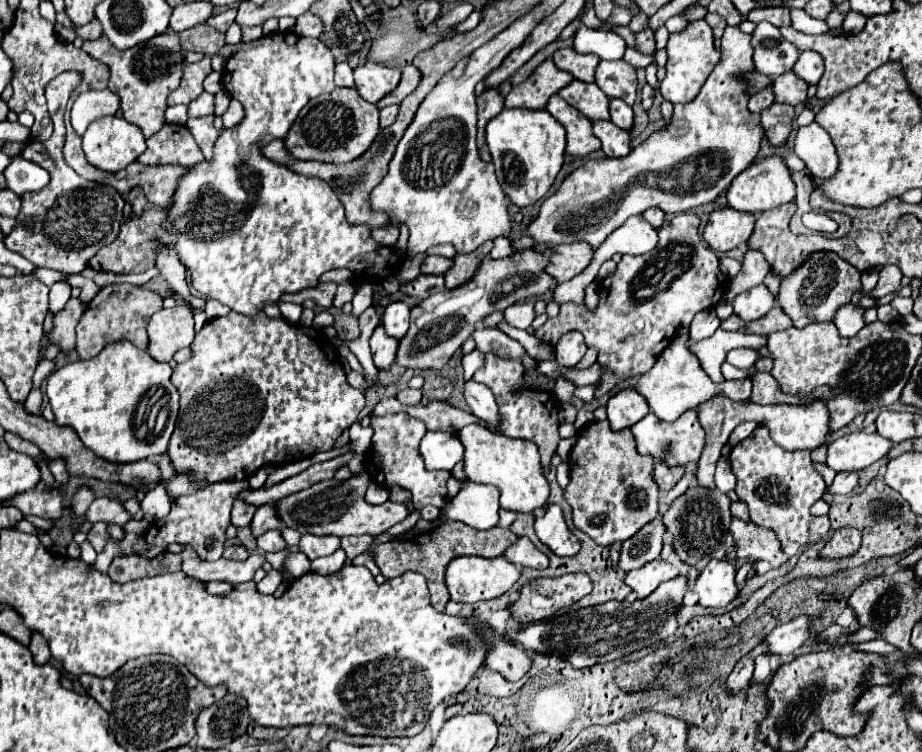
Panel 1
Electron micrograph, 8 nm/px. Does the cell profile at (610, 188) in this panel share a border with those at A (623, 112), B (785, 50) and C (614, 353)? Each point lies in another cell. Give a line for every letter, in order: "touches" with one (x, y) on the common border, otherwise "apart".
A: apart
B: touches (753, 52)
C: touches (682, 212)

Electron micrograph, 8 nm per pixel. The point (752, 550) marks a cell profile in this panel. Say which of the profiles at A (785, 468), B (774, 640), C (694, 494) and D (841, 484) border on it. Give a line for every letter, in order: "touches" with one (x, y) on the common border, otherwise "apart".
A: touches (770, 530)
B: apart
C: touches (731, 535)
D: apart

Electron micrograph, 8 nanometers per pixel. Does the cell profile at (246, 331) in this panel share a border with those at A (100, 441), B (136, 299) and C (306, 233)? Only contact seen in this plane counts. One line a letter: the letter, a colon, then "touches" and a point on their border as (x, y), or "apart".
A: touches (178, 409)
B: apart
C: touches (245, 314)

